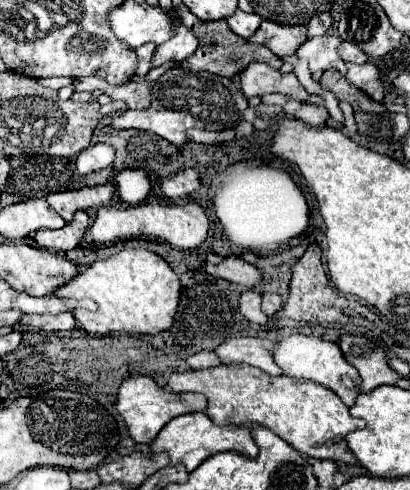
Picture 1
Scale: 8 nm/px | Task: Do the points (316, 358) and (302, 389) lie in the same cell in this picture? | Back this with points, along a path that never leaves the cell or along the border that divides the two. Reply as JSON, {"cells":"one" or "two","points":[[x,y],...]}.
{"cells":"two","points":[[284,375],[309,380],[329,388],[334,394],[338,395],[338,398],[349,409]]}

